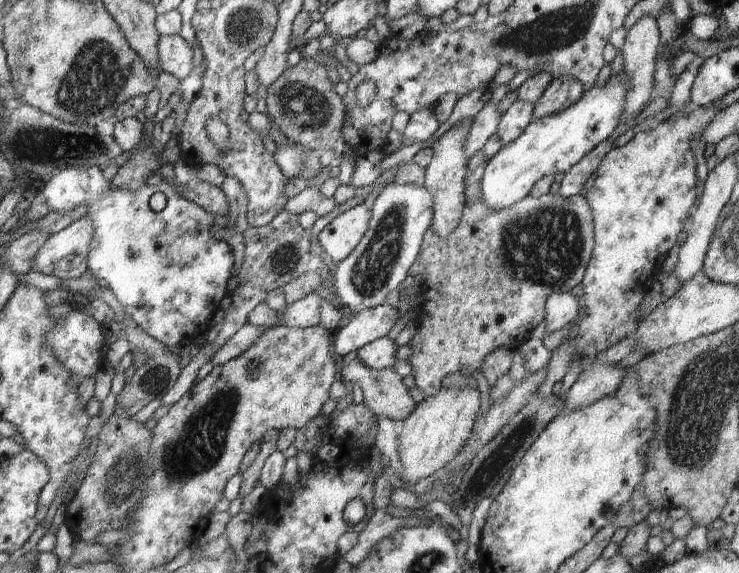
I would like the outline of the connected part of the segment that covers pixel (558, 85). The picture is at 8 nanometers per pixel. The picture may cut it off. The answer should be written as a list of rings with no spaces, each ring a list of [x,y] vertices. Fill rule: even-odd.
[[[568,74],[554,78],[543,90],[542,96],[533,103],[533,118],[544,118],[568,110],[580,100],[581,93],[582,86],[576,78]]]

